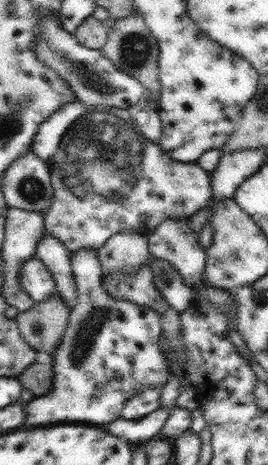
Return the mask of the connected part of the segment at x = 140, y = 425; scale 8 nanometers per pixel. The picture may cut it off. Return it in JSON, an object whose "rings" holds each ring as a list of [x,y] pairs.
{"rings":[[[161,406],[157,410],[153,410],[151,414],[139,418],[139,420],[125,420],[125,418],[117,418],[109,424],[109,432],[113,436],[119,436],[123,440],[139,440],[139,442],[147,442],[155,436],[161,434],[161,428],[167,424],[167,418],[171,416],[171,410],[175,410],[175,406]]]}

